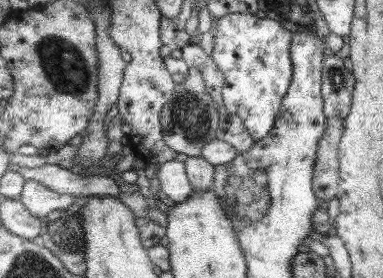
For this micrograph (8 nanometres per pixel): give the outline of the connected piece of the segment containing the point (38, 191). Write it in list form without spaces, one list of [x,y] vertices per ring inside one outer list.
[[[30,178],[23,184],[18,199],[34,218],[41,220],[45,220],[52,211],[64,212],[74,202],[72,195],[48,190]]]

